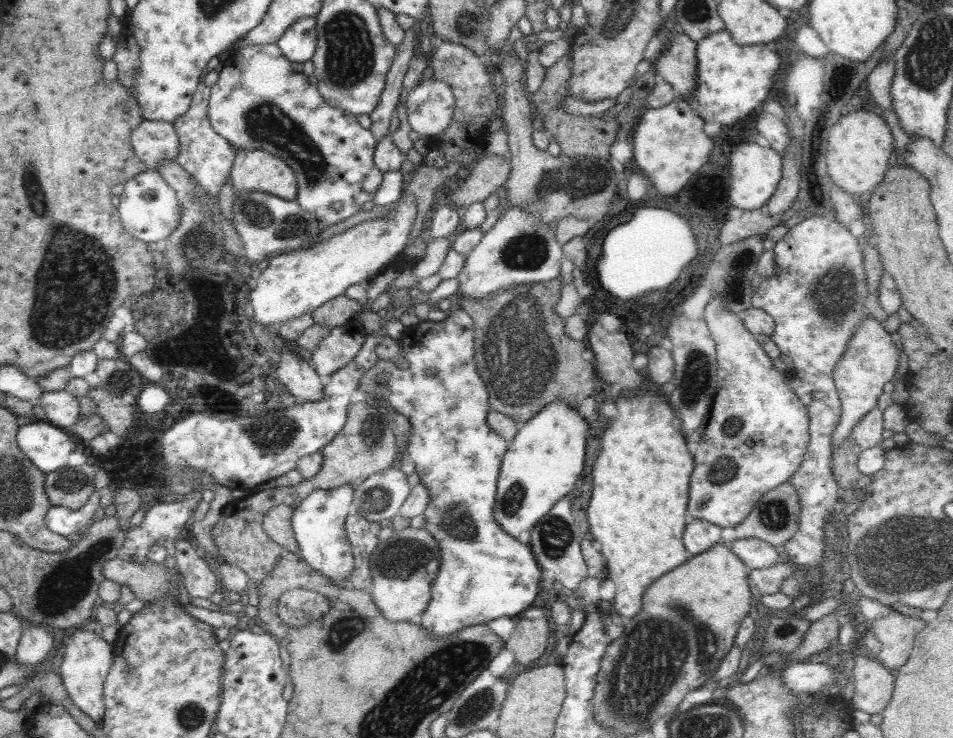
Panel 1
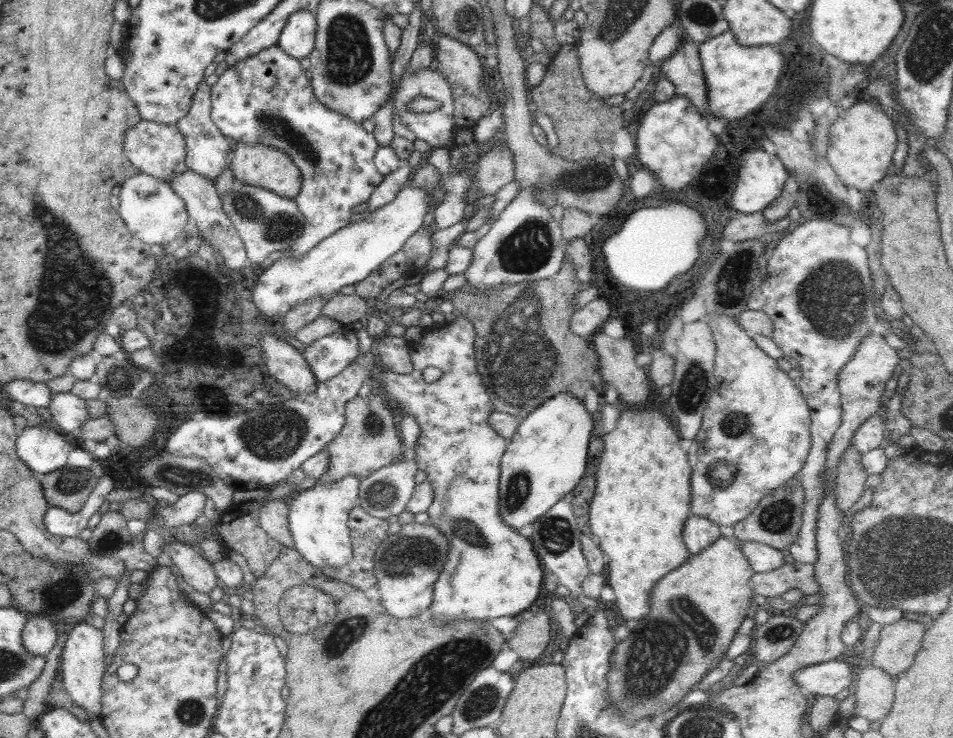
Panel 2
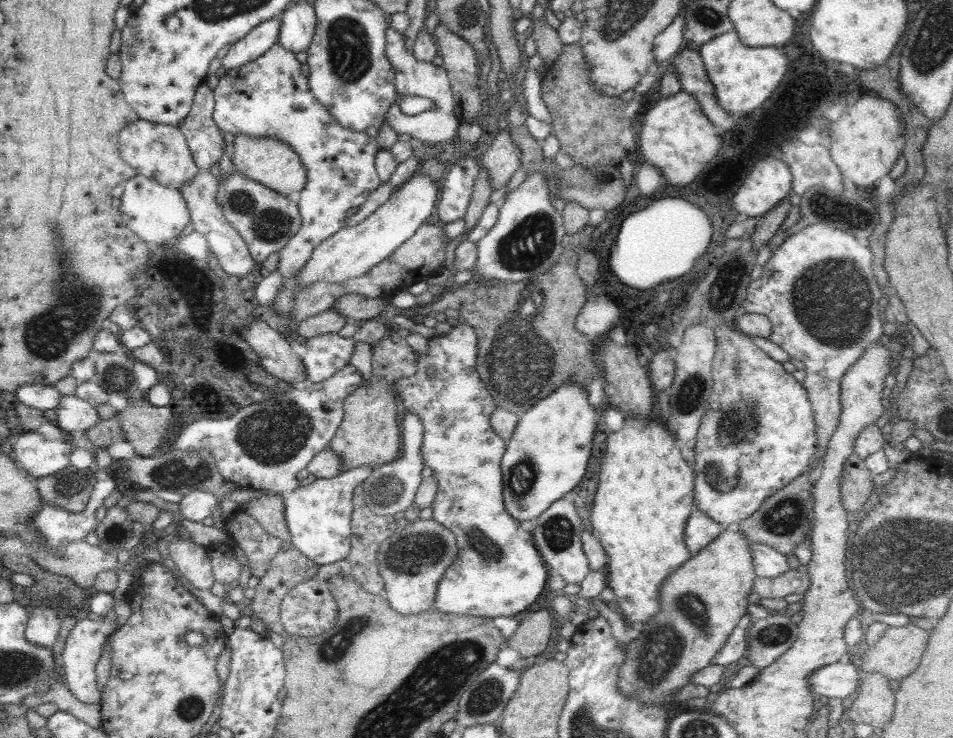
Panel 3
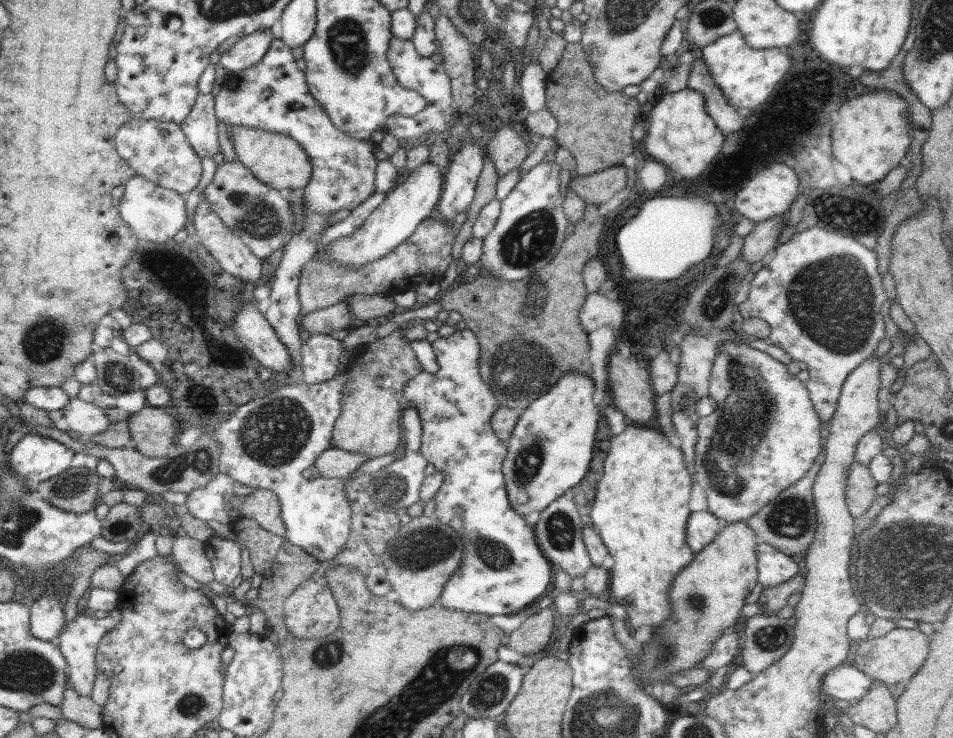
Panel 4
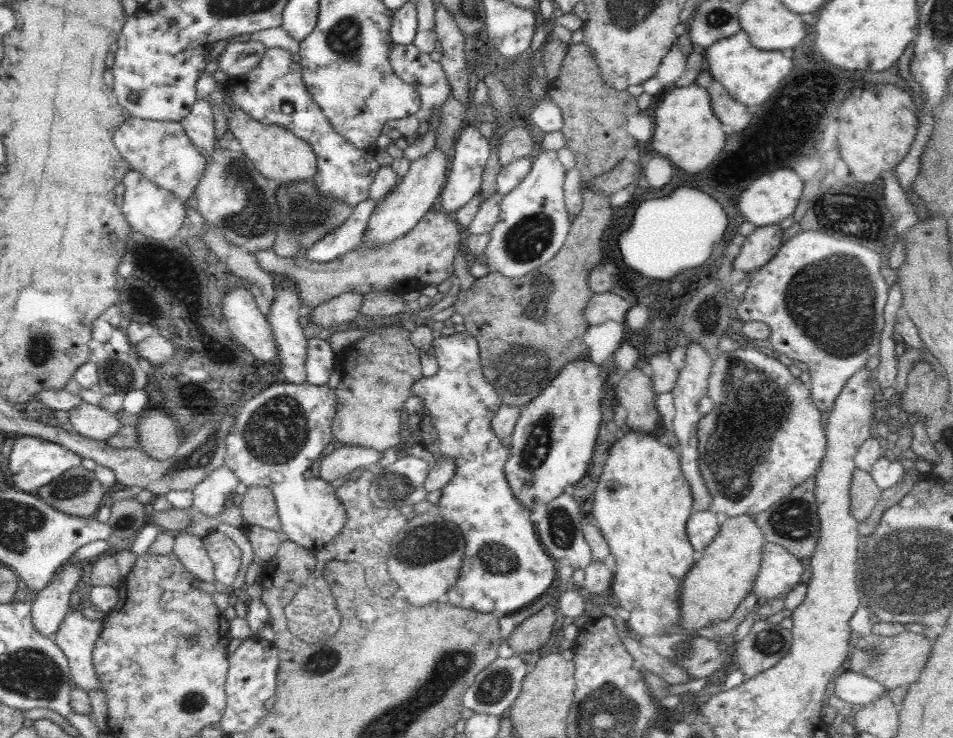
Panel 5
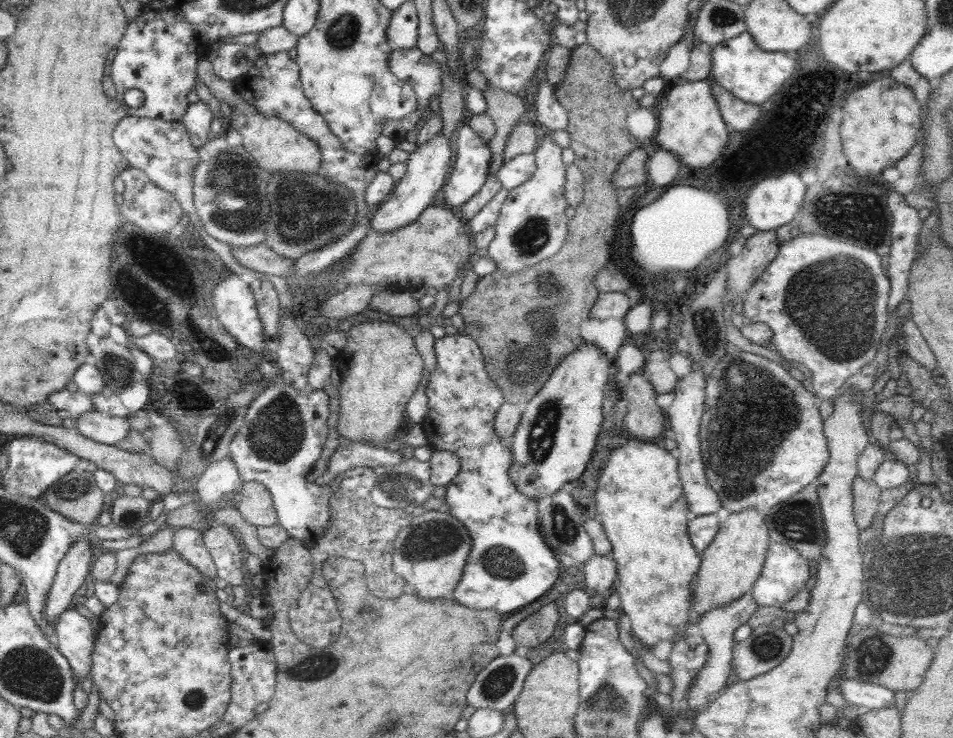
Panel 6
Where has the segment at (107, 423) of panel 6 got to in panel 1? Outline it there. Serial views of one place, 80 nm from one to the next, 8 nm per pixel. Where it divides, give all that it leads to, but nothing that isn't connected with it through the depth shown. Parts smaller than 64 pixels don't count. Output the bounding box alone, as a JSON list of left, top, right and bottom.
[40,390,80,431]

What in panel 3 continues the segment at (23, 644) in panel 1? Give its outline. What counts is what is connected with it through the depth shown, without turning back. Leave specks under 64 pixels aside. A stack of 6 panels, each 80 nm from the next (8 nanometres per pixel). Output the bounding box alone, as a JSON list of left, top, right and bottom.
[25,602,62,649]

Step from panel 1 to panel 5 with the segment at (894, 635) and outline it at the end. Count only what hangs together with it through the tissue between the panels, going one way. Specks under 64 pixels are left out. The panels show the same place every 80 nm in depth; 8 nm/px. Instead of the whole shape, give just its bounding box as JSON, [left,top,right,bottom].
[845,631,931,689]

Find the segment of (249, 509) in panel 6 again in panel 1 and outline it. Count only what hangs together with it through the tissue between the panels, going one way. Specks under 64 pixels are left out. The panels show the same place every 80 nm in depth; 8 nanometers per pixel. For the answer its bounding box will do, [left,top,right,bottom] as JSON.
[263,504,299,554]

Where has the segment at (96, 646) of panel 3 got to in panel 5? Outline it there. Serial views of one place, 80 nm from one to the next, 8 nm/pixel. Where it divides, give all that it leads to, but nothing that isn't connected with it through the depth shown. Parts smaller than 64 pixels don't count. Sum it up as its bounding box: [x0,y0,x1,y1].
[53,609,104,691]

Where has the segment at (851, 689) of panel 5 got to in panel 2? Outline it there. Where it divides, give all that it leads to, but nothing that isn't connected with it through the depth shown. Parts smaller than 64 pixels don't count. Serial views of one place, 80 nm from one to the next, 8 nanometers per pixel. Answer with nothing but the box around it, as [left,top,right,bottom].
[792,661,856,696]

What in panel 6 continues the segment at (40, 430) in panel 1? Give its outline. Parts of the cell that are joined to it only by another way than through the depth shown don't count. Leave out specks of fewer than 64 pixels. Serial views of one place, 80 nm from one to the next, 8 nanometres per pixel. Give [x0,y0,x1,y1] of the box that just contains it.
[2,436,81,500]

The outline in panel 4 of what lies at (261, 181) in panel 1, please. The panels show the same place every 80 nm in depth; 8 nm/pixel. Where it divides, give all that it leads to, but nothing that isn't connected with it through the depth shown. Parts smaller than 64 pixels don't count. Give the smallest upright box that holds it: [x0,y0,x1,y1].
[229,126,313,193]

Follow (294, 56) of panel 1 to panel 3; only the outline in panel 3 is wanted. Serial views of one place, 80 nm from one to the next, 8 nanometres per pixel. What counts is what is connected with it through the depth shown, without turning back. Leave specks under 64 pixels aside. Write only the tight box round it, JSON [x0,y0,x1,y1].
[279,1,317,53]

